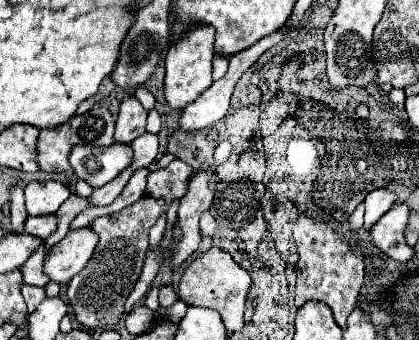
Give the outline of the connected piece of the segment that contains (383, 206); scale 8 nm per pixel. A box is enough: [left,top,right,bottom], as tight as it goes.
[365,188,397,230]

